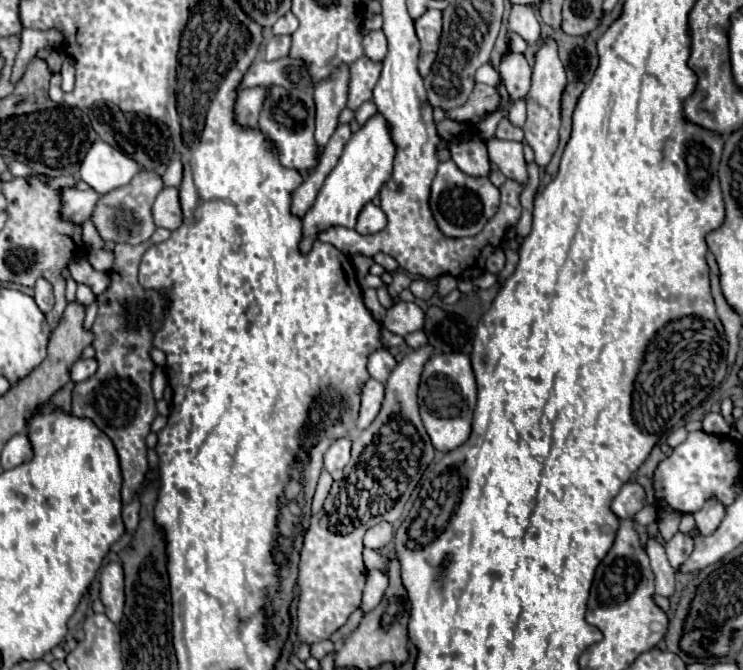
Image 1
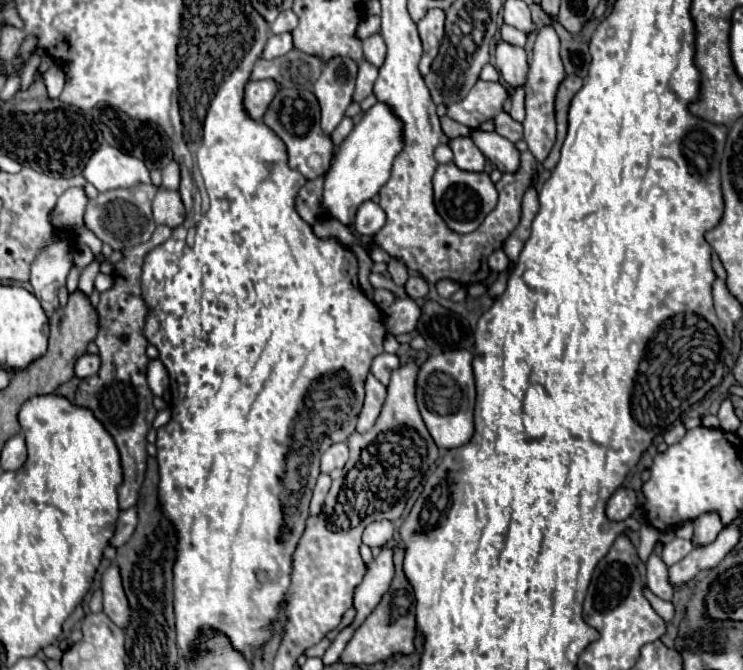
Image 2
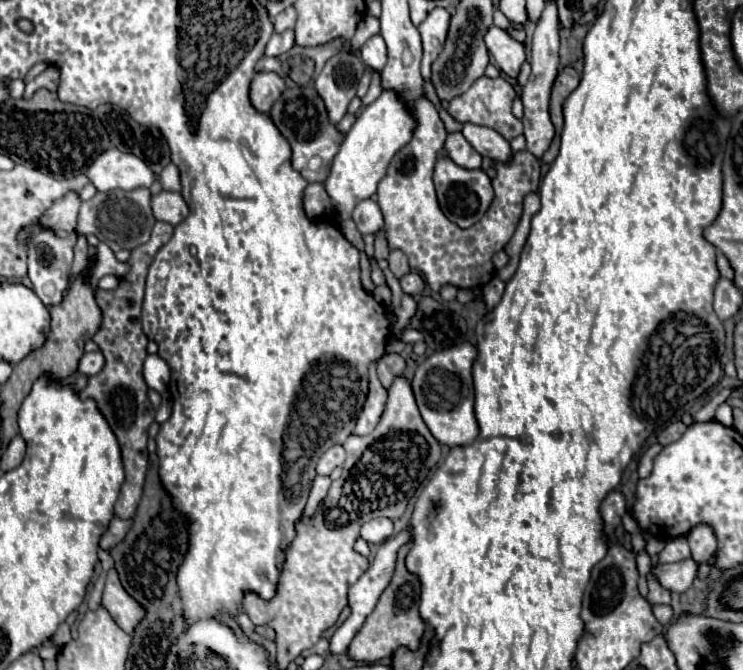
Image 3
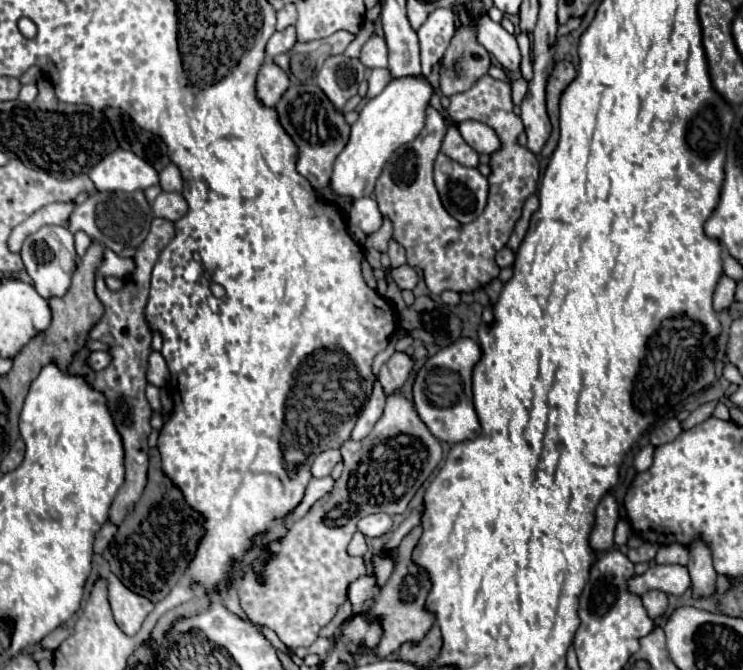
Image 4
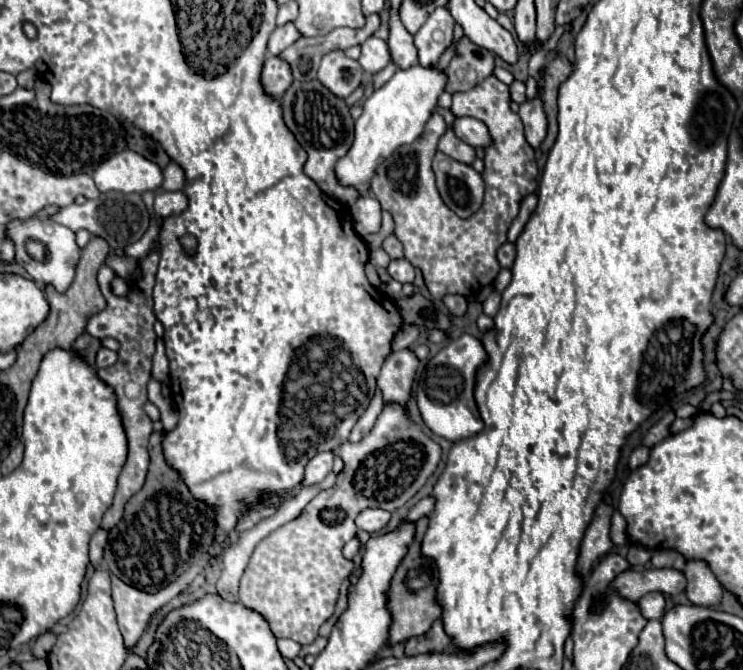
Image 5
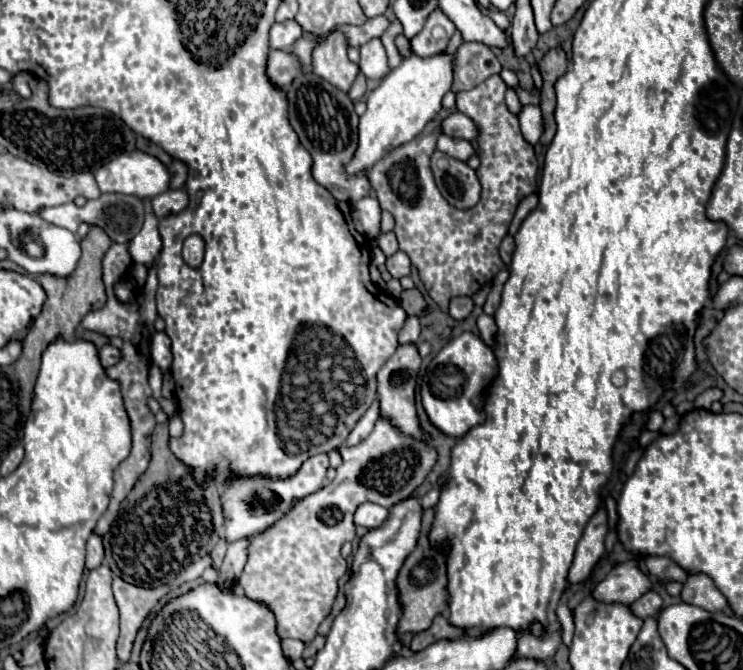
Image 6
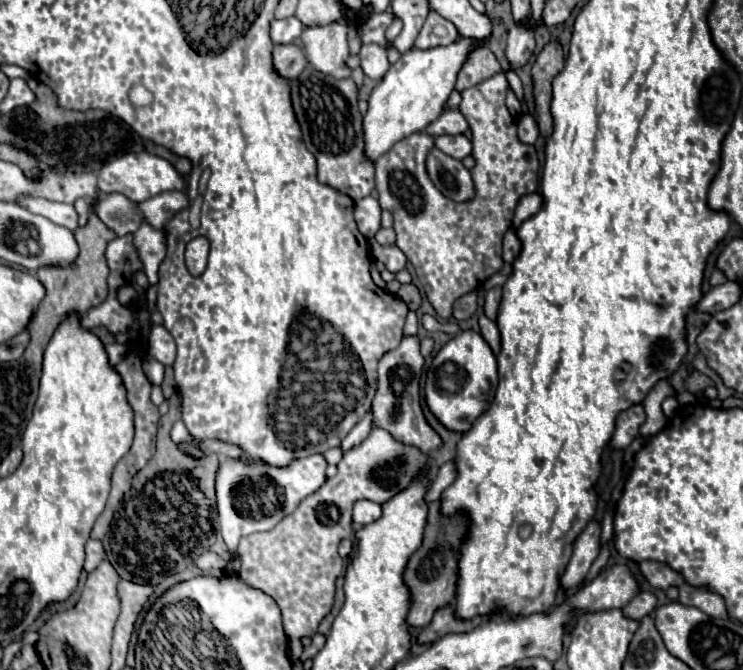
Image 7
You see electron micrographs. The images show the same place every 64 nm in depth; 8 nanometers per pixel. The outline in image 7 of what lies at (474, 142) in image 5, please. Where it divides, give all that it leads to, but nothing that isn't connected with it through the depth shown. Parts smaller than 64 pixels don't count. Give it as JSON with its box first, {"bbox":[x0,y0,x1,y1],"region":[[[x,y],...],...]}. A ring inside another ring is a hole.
{"bbox":[426,110,468,136],"region":[[[446,110],[446,112],[442,112],[442,116],[436,122],[432,122],[426,128],[426,132],[432,134],[432,136],[440,136],[440,134],[450,134],[450,136],[466,134],[468,132],[468,122],[460,114],[460,110]]]}

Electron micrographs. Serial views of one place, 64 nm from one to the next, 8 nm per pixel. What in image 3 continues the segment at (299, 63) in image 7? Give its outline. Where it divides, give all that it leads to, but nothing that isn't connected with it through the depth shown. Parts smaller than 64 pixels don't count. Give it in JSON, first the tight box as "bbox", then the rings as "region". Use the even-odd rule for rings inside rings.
{"bbox":[250,72,286,112],"region":[[[274,72],[256,74],[250,84],[250,102],[258,112],[270,112],[272,104],[286,90],[284,80]]]}

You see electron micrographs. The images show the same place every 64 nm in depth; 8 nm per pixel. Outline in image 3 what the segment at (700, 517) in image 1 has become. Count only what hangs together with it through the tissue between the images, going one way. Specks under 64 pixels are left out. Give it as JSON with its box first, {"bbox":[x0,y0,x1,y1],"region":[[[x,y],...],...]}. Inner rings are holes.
{"bbox":[688,524,716,576],"region":[[[698,524],[690,530],[688,534],[688,544],[692,550],[692,558],[700,564],[700,572],[698,576],[708,576],[708,572],[712,570],[712,566],[708,566],[708,556],[712,556],[712,552],[716,550],[716,534],[714,528],[710,524]]]}

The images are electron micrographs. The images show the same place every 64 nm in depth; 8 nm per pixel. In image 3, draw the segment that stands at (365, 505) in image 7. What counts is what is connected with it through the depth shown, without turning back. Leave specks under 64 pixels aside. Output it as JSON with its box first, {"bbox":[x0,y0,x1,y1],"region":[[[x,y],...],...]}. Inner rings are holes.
{"bbox":[360,518,392,544],"region":[[[380,518],[380,520],[370,520],[362,526],[360,536],[368,542],[368,544],[382,544],[384,540],[388,540],[392,536],[392,520],[388,518]]]}

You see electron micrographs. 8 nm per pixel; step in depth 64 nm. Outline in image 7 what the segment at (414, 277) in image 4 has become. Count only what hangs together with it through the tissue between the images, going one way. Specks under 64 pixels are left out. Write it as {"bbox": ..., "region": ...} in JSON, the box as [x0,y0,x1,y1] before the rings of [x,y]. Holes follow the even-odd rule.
{"bbox":[372,240,406,274],"region":[[[372,240],[372,254],[382,260],[386,264],[386,268],[392,272],[392,274],[398,274],[400,270],[406,268],[406,256],[404,252],[398,248],[398,246],[392,246],[392,248],[384,248],[380,246],[376,240]]]}

